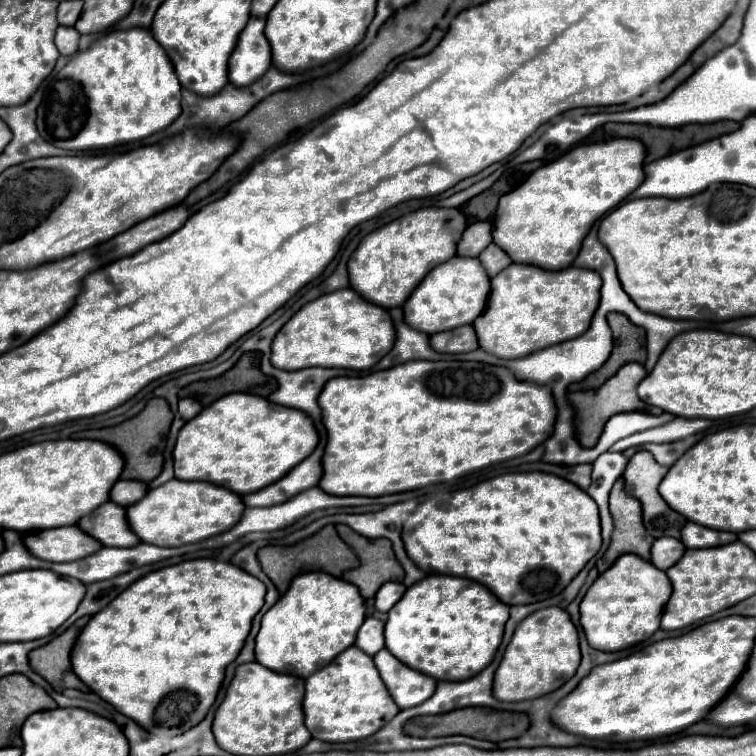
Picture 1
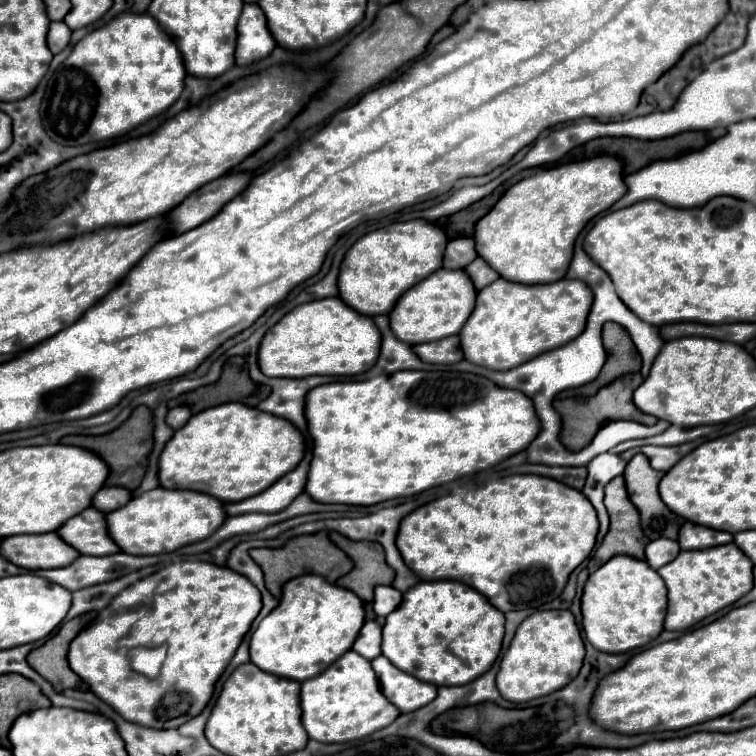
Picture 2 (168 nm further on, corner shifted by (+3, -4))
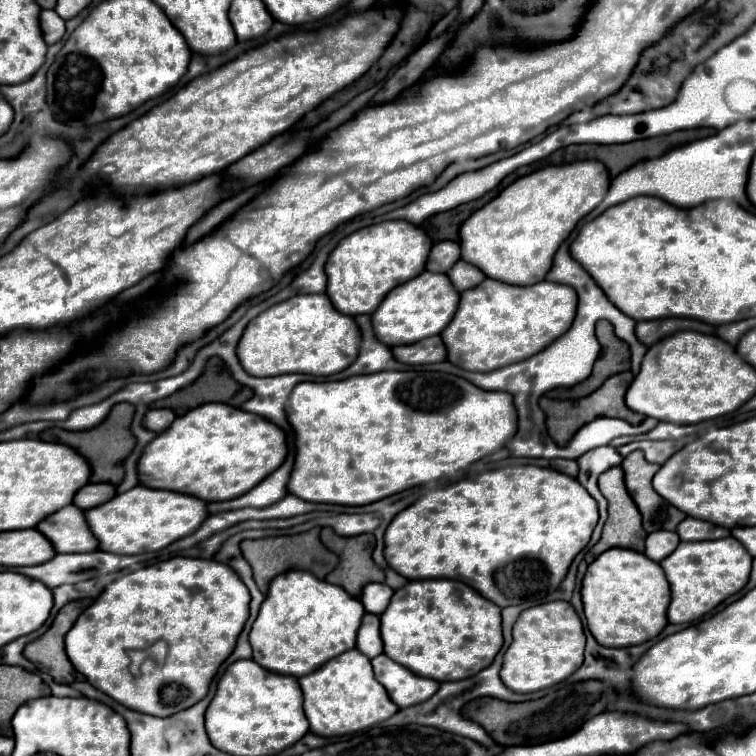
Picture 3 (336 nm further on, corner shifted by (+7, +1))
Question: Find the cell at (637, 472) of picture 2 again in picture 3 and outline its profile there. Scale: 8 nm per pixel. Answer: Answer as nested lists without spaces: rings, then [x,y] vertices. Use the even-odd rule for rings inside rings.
[[[640,450],[628,454],[622,460],[626,488],[644,518],[646,532],[676,530],[678,524],[686,518],[684,512],[660,498],[660,494],[656,494],[656,490],[652,488],[652,476],[658,472],[658,468],[660,466],[646,462]]]

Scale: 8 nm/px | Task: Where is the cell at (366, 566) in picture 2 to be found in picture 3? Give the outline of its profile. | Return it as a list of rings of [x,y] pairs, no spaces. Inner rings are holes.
[[[322,528],[320,540],[328,550],[340,556],[340,564],[326,576],[326,582],[342,586],[352,596],[360,596],[362,588],[370,582],[384,582],[384,572],[372,562],[372,534],[344,538]]]

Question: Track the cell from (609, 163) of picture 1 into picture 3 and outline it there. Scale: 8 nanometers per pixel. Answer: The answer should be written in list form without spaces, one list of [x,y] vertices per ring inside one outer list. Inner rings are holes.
[[[596,160],[546,166],[522,176],[462,224],[460,258],[476,266],[484,276],[506,284],[530,286],[542,282],[558,246],[574,226],[602,202],[606,192],[608,172],[604,164]]]

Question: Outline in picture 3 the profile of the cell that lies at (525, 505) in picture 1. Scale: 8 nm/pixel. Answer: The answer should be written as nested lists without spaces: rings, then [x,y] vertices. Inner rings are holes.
[[[532,464],[504,466],[456,484],[443,485],[437,490],[422,487],[420,500],[396,514],[390,522],[384,534],[384,558],[392,570],[408,580],[460,580],[504,608],[540,600],[554,592],[564,580],[576,554],[590,542],[596,522],[596,500],[584,490],[584,486],[580,486],[580,482],[576,482],[576,478]]]

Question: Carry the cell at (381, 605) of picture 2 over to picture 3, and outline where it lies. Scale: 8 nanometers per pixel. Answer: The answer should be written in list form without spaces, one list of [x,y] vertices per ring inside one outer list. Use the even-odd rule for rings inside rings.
[[[368,584],[362,590],[362,604],[370,614],[382,614],[392,598],[394,590],[388,584]]]

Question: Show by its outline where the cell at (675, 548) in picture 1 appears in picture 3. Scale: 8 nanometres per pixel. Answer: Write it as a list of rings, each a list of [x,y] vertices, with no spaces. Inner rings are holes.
[[[660,530],[660,532],[652,532],[648,538],[646,538],[646,556],[650,560],[664,560],[666,556],[670,556],[676,546],[680,544],[680,538],[676,532],[668,532],[668,530]]]

